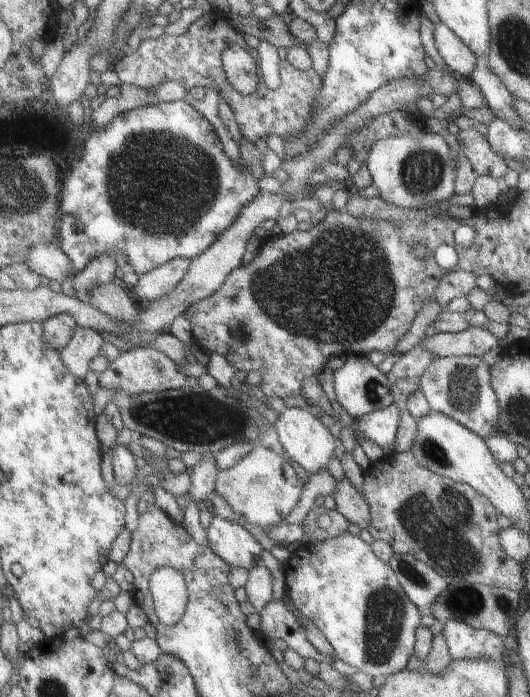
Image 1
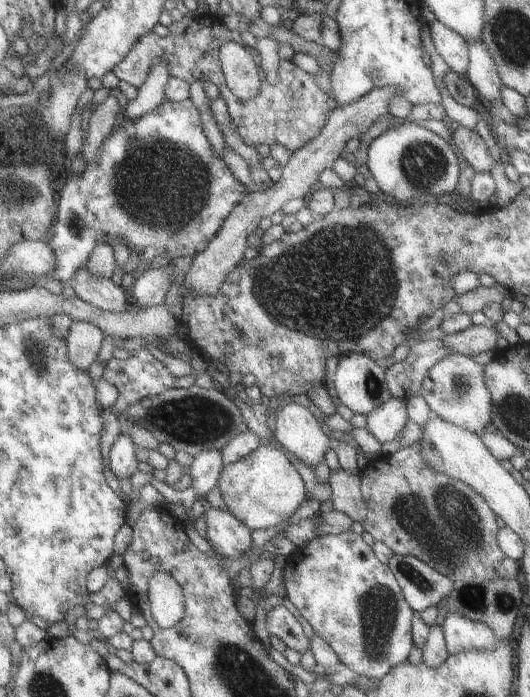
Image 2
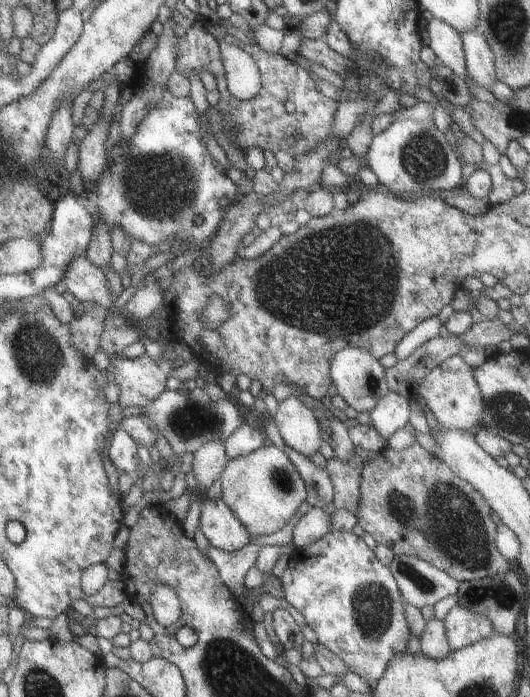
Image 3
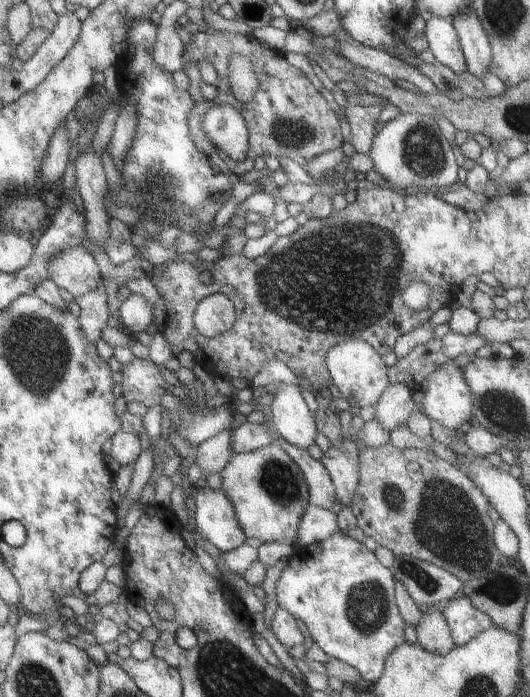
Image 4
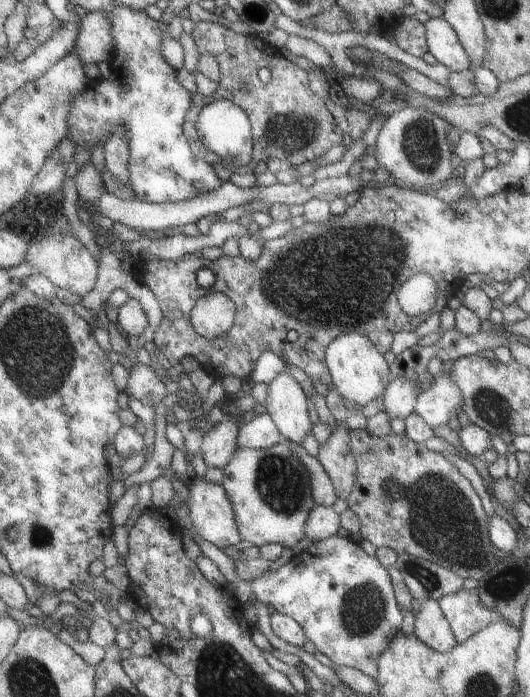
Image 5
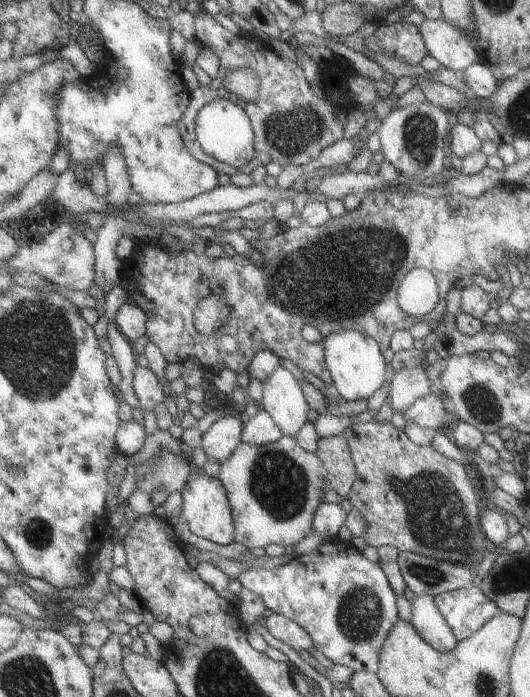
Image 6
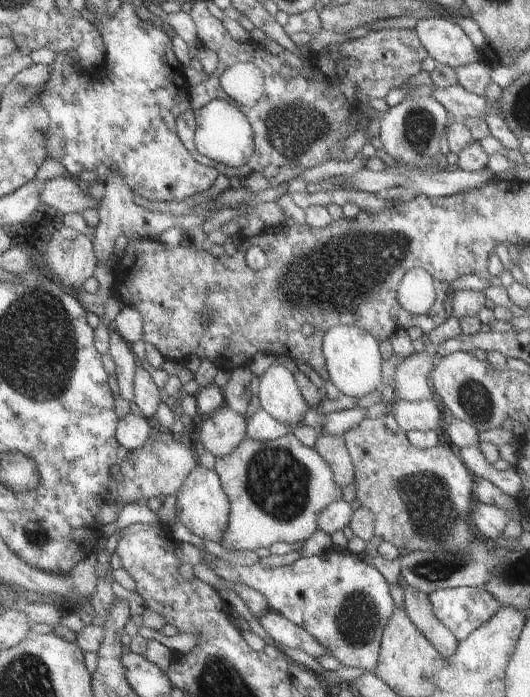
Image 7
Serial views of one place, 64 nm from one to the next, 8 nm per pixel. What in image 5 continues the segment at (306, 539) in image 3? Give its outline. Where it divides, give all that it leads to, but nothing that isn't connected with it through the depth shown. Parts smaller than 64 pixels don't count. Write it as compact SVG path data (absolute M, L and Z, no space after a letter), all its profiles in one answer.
M313 505L305 520L304 536L310 542L333 536L339 530L339 513L331 505Z

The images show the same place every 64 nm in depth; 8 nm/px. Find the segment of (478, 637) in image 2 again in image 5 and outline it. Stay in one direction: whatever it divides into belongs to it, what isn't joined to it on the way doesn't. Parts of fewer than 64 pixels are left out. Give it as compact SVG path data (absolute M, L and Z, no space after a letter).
M469 584L436 601L456 643L465 642L495 618L493 610L481 606L477 592Z

